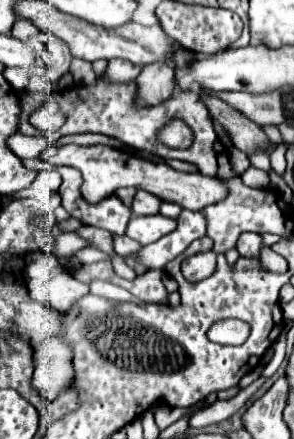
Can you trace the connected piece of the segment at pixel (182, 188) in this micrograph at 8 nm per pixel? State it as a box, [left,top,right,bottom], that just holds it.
[40,144,226,210]

